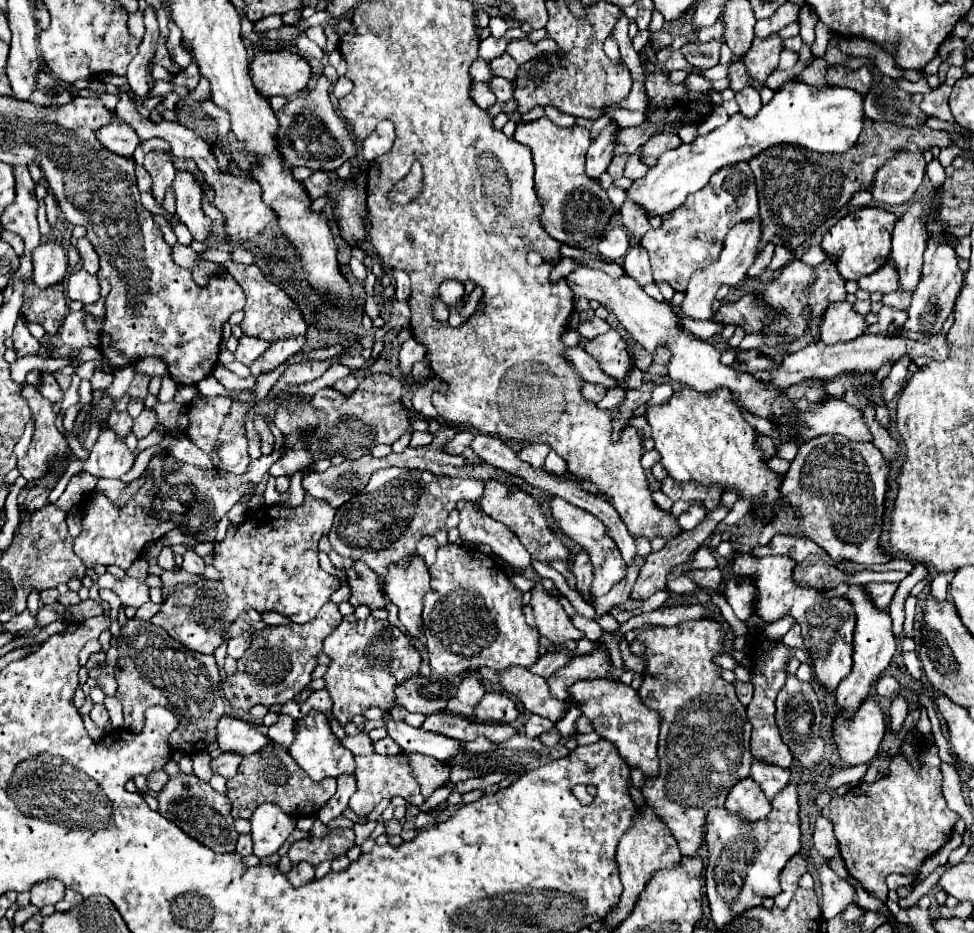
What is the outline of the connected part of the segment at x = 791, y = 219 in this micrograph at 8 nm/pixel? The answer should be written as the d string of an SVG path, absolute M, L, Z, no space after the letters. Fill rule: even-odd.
M865 118L865 128L861 130L859 140L845 154L817 154L807 148L797 148L797 144L779 144L777 148L761 152L761 156L753 156L749 166L757 182L761 218L761 244L757 246L757 256L767 242L783 244L791 250L801 246L827 218L835 216L855 192L869 190L877 170L909 142L915 142L915 146L923 150L933 146L945 148L951 144L943 130L931 130L927 126L907 128L899 124L877 124Z

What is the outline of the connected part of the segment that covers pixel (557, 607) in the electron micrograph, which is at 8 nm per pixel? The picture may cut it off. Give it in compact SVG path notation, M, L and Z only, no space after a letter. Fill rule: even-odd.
M537 584L537 588L531 592L531 596L533 596L531 608L535 614L537 630L551 644L563 644L567 640L581 640L585 636L581 630L577 630L571 624L563 606L553 596L549 596L541 584Z

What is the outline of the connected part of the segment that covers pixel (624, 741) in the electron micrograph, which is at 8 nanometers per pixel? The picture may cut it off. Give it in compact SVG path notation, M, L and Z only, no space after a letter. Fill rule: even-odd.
M593 678L593 680L579 680L573 686L569 686L569 698L573 704L579 706L583 716L587 716L593 724L593 730L609 740L611 744L617 746L617 752L625 758L629 766L637 766L645 776L657 776L659 772L659 756L657 756L657 736L659 736L659 716L655 710L649 710L641 700L639 694L625 684L619 684L617 680L607 680L607 678Z

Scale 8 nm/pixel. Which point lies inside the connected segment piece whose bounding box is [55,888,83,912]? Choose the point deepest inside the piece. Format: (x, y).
(72, 899)

